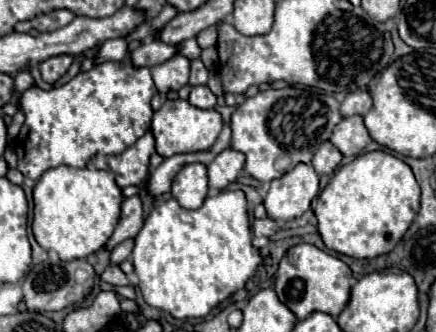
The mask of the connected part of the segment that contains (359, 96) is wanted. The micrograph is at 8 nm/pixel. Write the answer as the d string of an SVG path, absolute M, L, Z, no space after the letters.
M363 89L353 91L345 97L345 101L341 103L341 115L343 117L351 117L351 115L365 115L371 109L371 95Z

